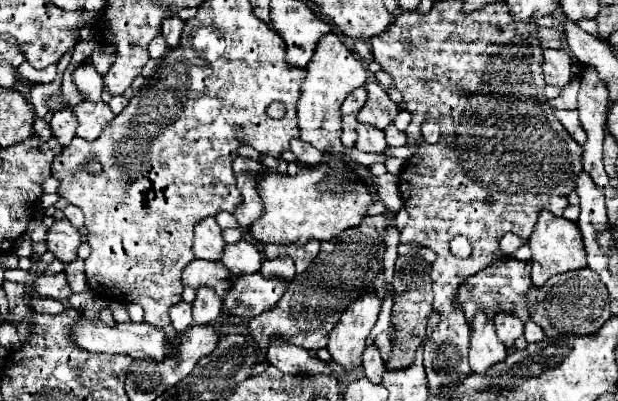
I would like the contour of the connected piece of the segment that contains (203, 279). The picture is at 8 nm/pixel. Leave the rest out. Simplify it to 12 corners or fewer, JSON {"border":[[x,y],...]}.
{"border":[[194,259],[184,285],[210,285],[220,297],[230,291],[230,271],[220,263]]}

